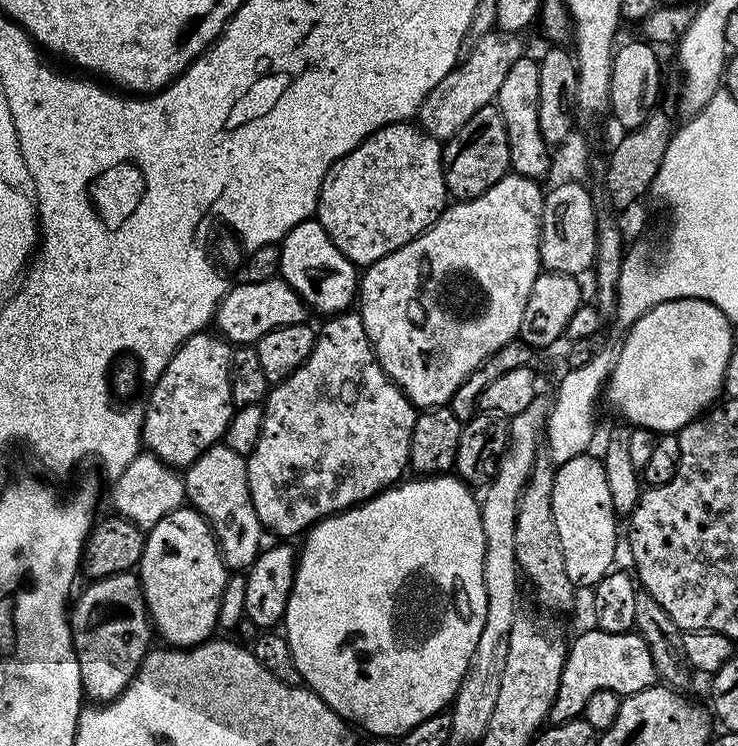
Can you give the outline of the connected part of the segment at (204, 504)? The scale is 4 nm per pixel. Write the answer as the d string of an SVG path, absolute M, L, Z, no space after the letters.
M222 442L205 450L188 468L183 469L184 495L187 503L200 512L212 527L220 556L229 569L247 570L262 551L262 529L258 513L251 502L250 485L247 482L248 461L242 454L234 454Z

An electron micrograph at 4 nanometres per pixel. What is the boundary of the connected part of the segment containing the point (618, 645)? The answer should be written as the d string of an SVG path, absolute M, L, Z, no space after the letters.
M591 631L571 641L568 656L564 659L558 694L548 715L552 724L565 724L567 720L577 719L583 713L590 694L597 690L614 690L623 698L657 683L656 667L639 632Z

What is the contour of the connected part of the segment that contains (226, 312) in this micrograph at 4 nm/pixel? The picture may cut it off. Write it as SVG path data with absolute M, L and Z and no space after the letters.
M284 279L237 284L237 288L236 285L229 287L228 293L222 297L214 317L215 331L233 345L252 346L262 338L262 334L270 334L270 330L305 323L306 305Z

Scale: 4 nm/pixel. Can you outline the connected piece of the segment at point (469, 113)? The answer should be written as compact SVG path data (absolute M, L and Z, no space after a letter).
M491 31L477 38L476 45L467 49L458 66L446 74L446 78L442 78L442 82L438 82L438 86L434 86L420 104L419 127L438 141L447 142L451 136L458 134L458 130L462 130L462 126L466 126L466 122L470 122L470 118L474 118L474 114L478 114L478 110L493 103L510 66L525 55L526 48L519 35Z

